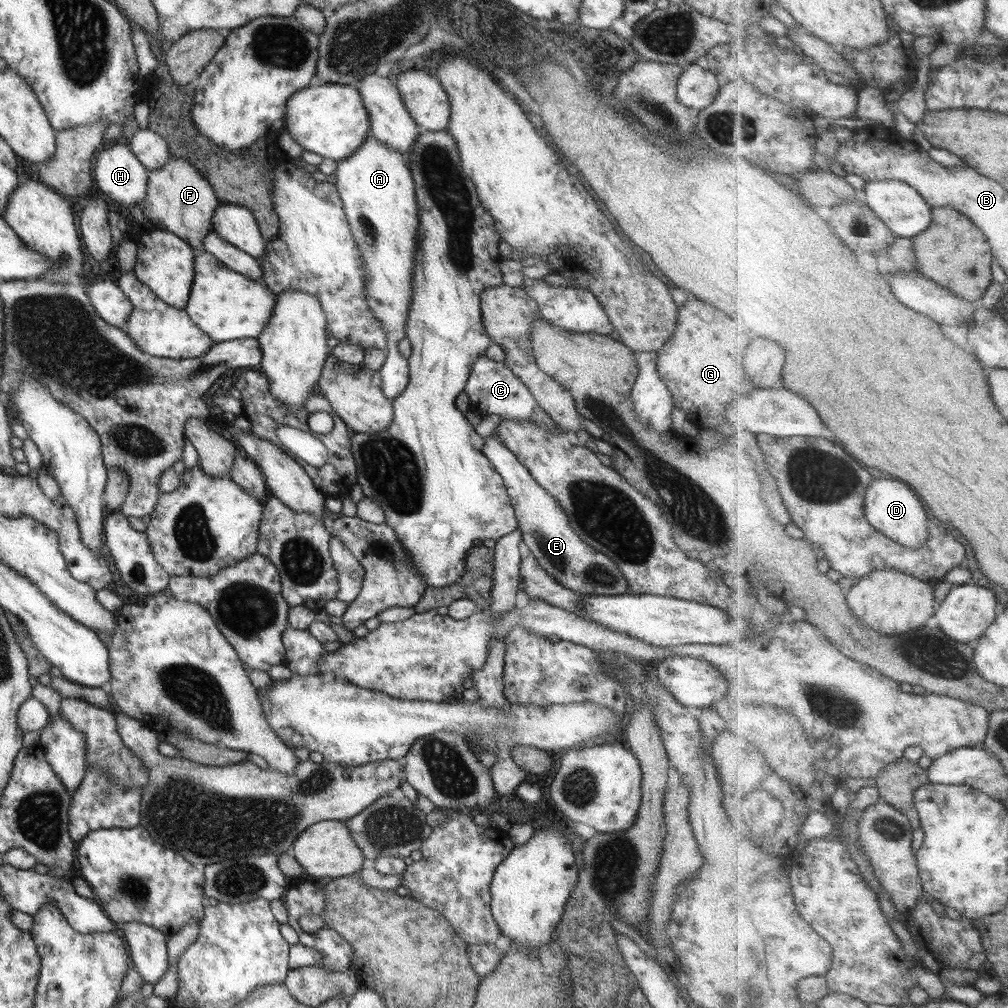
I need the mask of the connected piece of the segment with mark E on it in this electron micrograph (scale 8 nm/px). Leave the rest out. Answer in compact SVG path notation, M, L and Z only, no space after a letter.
M497 433L491 434L484 440L483 453L503 479L510 497L510 504L514 507L519 529L522 531L522 540L528 545L540 567L562 586L581 595L616 596L631 592L628 580L620 572L616 562L586 544L574 532L574 528L570 526L568 516L562 506L558 504L558 500L554 496L550 496L533 480L532 474L516 458L516 454L512 450L508 450L502 444L502 440L498 440Z

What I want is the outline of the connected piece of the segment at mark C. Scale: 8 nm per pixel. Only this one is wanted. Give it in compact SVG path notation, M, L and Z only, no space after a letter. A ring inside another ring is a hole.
M482 354L474 360L470 376L464 387L468 395L472 410L482 418L490 414L498 414L501 420L532 420L542 426L546 432L556 432L556 423L548 413L544 412L536 402L530 389L503 362L498 362ZM554 428L554 429L552 429Z

